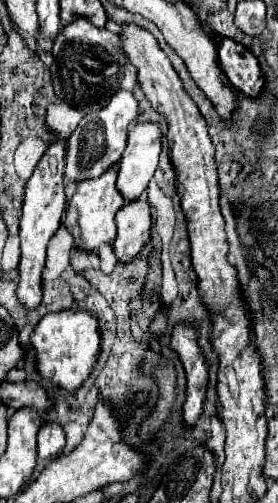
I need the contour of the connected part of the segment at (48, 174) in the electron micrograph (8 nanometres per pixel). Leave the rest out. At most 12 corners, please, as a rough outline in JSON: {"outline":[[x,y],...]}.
{"outline":[[65,140],[25,186],[17,296],[41,302],[41,272],[67,208]]}

